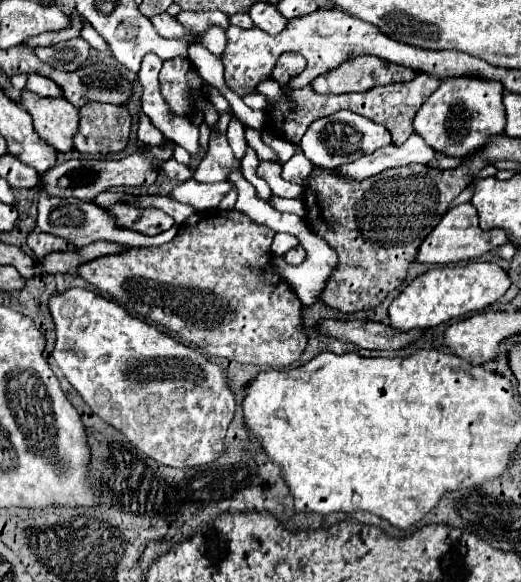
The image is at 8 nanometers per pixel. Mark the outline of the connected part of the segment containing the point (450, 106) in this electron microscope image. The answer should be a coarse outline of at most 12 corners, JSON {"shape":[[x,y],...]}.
{"shape":[[457,77],[417,111],[437,153],[467,157],[505,133],[497,81]]}

